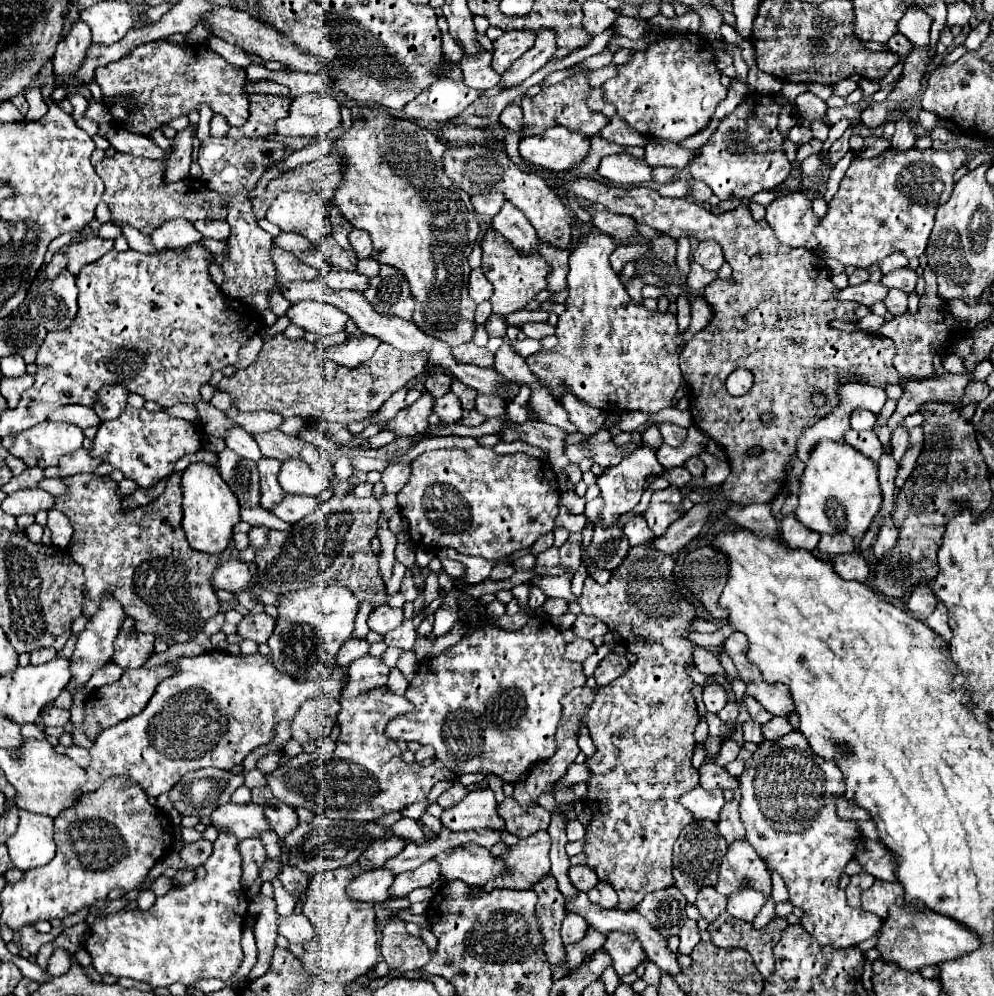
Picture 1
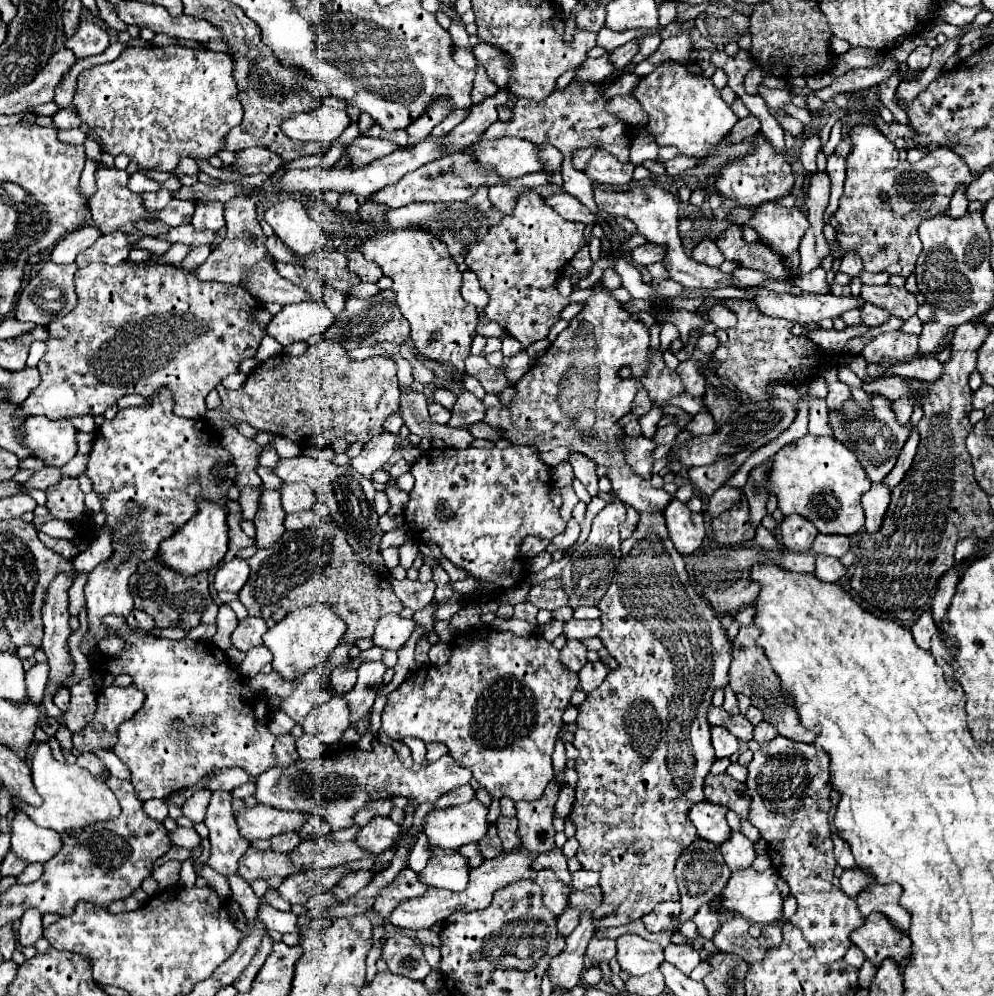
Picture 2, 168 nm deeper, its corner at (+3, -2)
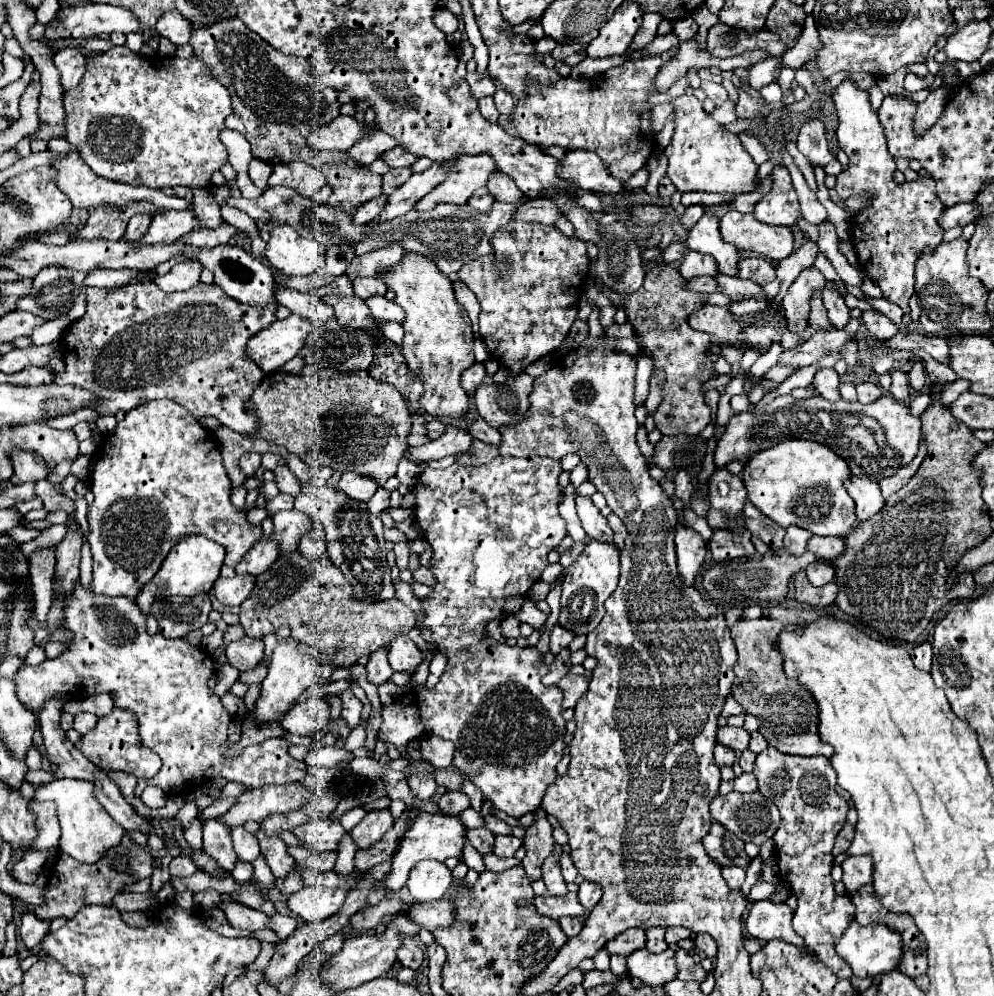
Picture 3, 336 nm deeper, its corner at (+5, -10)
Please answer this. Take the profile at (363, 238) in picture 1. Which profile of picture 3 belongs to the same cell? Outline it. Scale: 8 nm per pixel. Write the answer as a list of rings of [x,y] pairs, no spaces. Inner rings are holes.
[[[354,279],[354,293],[360,297],[360,299],[368,299],[368,297],[374,297],[374,295],[386,295],[388,287],[384,281],[380,279]]]

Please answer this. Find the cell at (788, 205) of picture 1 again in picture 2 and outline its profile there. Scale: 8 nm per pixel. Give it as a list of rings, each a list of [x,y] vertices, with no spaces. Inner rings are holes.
[[[762,203],[760,207],[756,207],[756,215],[748,221],[748,225],[756,229],[762,243],[784,257],[798,251],[800,239],[810,227],[802,211],[798,211],[796,207],[786,209],[776,203]]]

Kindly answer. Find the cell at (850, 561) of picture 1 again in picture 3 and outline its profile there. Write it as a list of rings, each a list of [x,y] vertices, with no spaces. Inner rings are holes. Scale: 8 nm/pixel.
[[[812,563],[806,567],[806,577],[814,587],[822,587],[834,579],[834,567],[830,563]]]

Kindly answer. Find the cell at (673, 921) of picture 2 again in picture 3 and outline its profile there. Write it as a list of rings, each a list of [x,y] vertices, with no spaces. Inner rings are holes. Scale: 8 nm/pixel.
[[[654,927],[654,929],[646,929],[646,935],[648,935],[648,943],[646,943],[646,949],[650,949],[652,953],[662,953],[668,949],[668,943],[664,939],[664,933],[666,929],[662,927]]]

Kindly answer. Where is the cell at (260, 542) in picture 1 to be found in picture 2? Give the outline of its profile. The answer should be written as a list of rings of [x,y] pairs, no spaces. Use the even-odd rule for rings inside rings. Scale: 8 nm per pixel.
[[[244,491],[240,493],[240,507],[242,507],[242,517],[252,521],[254,515],[256,515],[256,509],[258,509],[258,497],[260,497],[260,491]]]

